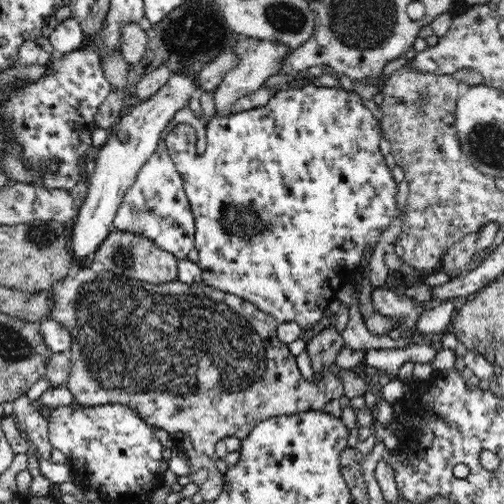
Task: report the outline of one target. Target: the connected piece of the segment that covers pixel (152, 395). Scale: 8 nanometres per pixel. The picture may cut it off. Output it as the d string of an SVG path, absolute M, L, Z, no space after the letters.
M80 268L74 276L58 279L48 292L52 299L52 310L50 310L49 320L54 320L67 327L72 337L72 346L68 351L70 360L72 361L70 376L66 382L66 388L72 390L76 403L88 406L96 406L108 404L111 402L130 405L140 418L143 418L149 425L157 428L164 428L176 439L176 445L186 450L190 458L190 467L192 472L190 476L192 482L196 482L199 486L199 493L203 498L212 502L222 494L224 486L224 475L218 471L216 461L215 446L228 438L228 436L236 436L240 442L246 438L254 426L258 422L272 417L284 416L289 414L308 412L309 410L320 410L327 401L336 398L338 400L344 394L342 380L334 374L326 376L324 384L308 381L302 377L300 371L296 367L295 356L288 351L288 344L280 342L277 337L276 320L271 316L259 310L251 302L241 299L233 294L223 293L208 286L202 280L194 284L186 284L178 279L172 282L163 283L162 285L152 285L148 282L140 282L138 280L129 280L124 275L117 275L106 269L95 272L89 268Z

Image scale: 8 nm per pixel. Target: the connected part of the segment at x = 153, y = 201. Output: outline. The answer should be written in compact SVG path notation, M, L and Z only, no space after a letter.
M188 107L178 110L166 128L162 130L162 136L154 154L138 171L134 184L126 190L126 194L122 197L122 204L118 206L113 225L118 231L148 238L158 249L170 252L178 259L185 259L194 248L196 224L182 176L170 156L164 139L174 126L180 124L192 125L197 134L198 150L200 153L204 152L207 147L207 125Z

